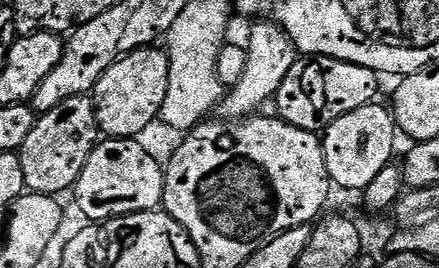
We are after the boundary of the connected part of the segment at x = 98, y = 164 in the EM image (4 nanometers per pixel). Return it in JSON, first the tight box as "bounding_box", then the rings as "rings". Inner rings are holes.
{"bounding_box":[74,137,165,222],"rings":[[[113,137],[101,140],[90,151],[82,175],[78,175],[74,186],[76,205],[89,222],[108,221],[131,213],[159,210],[164,200],[165,166],[156,162],[156,157],[136,139]]]}

